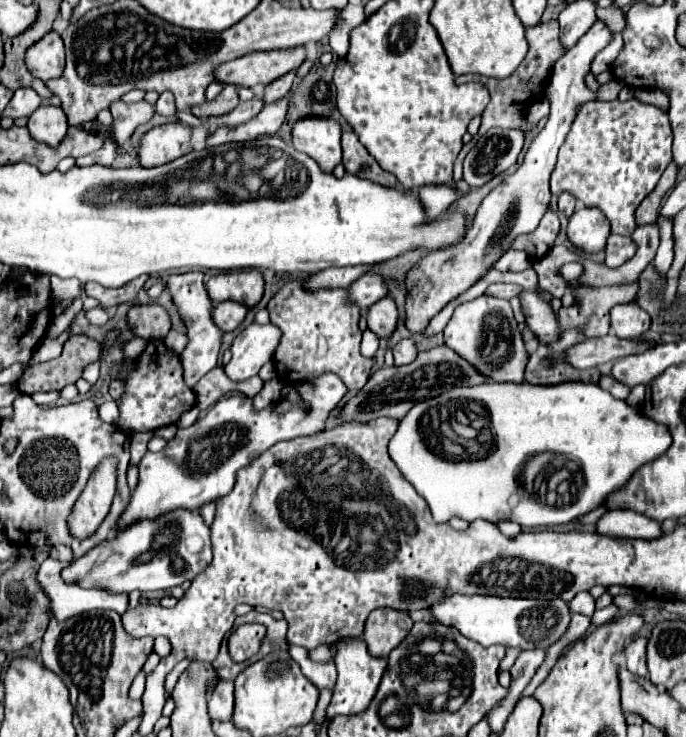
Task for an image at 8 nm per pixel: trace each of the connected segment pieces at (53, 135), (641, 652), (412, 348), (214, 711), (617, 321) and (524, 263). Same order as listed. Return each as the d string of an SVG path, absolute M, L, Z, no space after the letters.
M40 105L30 117L28 117L28 131L36 141L46 143L48 147L56 147L68 131L66 113L62 107L54 105Z
M636 637L636 639L628 641L626 647L624 647L624 653L626 653L628 671L638 675L638 677L646 677L648 675L648 669L646 669L646 639Z
M402 339L396 343L392 353L394 353L394 365L408 365L418 355L416 341L414 339Z
M218 681L208 697L208 715L212 721L230 721L234 709L234 681Z
M636 303L614 305L610 309L610 333L620 339L636 339L650 329L650 315Z
M506 251L506 255L502 255L502 259L498 259L498 263L494 265L498 271L524 271L532 265L532 261L528 259L528 255L524 251Z

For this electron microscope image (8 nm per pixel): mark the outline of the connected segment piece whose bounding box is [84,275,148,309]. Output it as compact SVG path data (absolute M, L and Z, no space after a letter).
M142 275L142 277L126 283L126 287L118 287L118 289L108 289L108 287L102 287L100 283L86 283L84 293L88 297L98 299L102 309L108 309L108 307L116 307L116 305L126 303L126 301L134 301L136 293L142 289L146 279L148 279L148 275Z

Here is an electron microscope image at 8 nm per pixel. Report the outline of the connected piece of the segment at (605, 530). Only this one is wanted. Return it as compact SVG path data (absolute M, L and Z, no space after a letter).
M612 509L606 511L596 523L598 535L626 537L626 539L654 539L660 537L660 523L646 519L640 513L630 509Z

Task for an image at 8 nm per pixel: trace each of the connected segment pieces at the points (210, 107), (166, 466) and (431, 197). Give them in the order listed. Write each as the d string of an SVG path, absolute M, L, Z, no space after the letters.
M230 85L230 87L224 87L222 93L210 101L210 103L202 103L198 107L192 107L190 111L200 117L200 119L206 119L210 115L224 115L226 111L232 111L234 107L238 107L238 93L236 93L236 87Z
M324 373L312 381L298 383L300 395L310 403L312 411L304 413L302 407L290 405L288 401L278 401L264 411L252 409L252 399L244 395L232 395L220 399L204 417L200 417L188 429L178 429L174 439L168 441L164 449L170 453L146 453L138 465L138 485L132 491L130 505L118 521L118 531L132 525L138 519L154 519L164 511L178 507L198 509L204 503L216 501L230 493L236 481L236 473L248 467L262 451L270 449L278 441L288 441L302 435L314 435L324 431L328 413L344 397L346 387L334 373Z
M436 185L436 187L420 187L418 197L422 199L422 207L426 207L426 215L434 219L434 215L442 213L450 203L454 203L464 193L458 189L452 189L448 185Z

